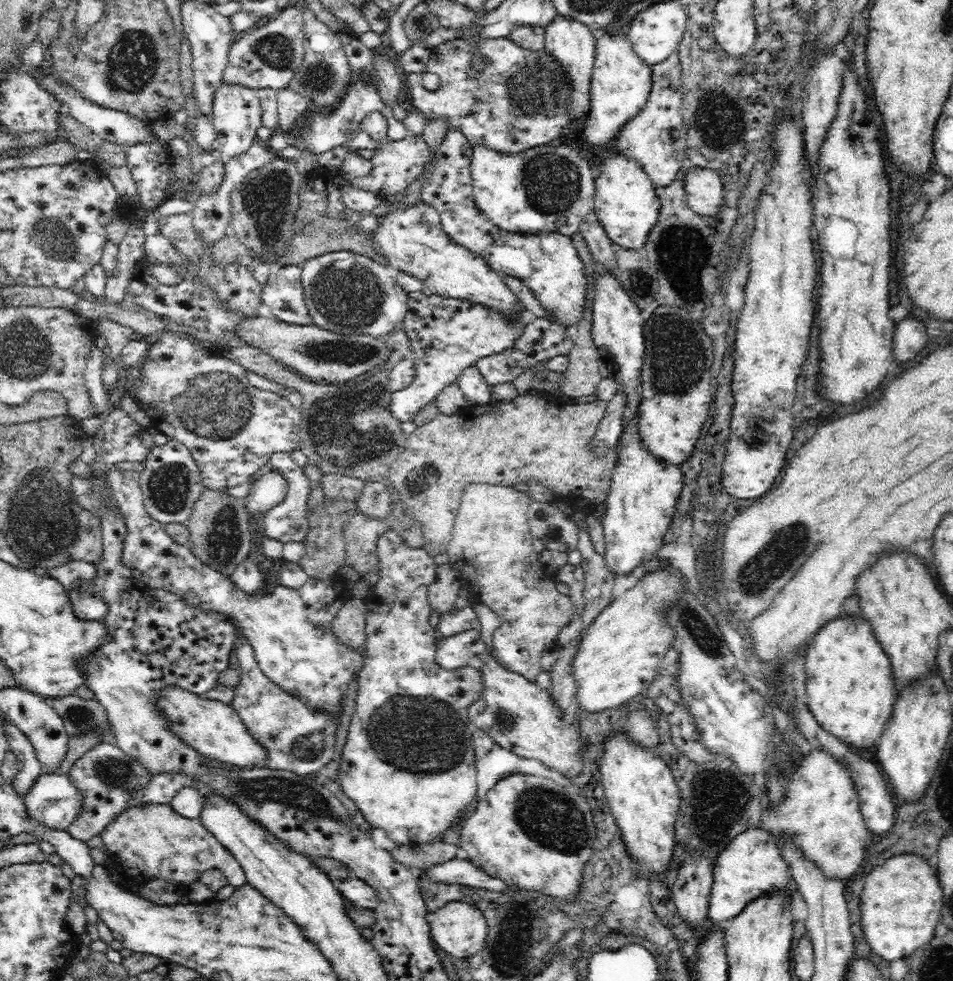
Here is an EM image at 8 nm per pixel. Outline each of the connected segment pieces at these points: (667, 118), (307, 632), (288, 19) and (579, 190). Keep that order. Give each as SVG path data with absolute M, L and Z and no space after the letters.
M674 51L666 60L653 64L651 71L652 86L645 107L621 128L620 135L617 136L616 147L626 157L642 164L654 187L660 188L672 183L680 175L683 171L684 158L688 157L687 134L681 113L683 88L680 76L682 76L682 63L680 63L680 57L678 57L678 51Z
M114 468L107 473L95 471L88 477L73 475L71 478L75 501L82 508L100 518L102 508L111 498L111 502L115 504L115 510L122 515L122 519L126 523L126 534L121 559L125 566L131 570L132 577L147 587L166 589L168 592L178 595L178 598L183 599L186 604L193 604L196 608L201 608L206 612L210 610L225 614L251 646L260 668L270 680L282 687L287 693L298 697L310 709L326 711L326 713L332 713L333 716L336 713L337 716L340 716L344 692L352 682L352 676L354 674L358 676L363 665L363 654L358 649L353 649L342 643L332 631L334 616L342 608L342 604L353 597L352 590L350 590L353 582L336 573L328 583L319 583L316 578L309 577L298 588L291 589L278 584L271 590L271 593L266 593L263 596L246 593L246 591L238 589L228 575L202 563L192 552L189 544L179 545L174 542L174 539L165 531L165 526L151 518L143 503L139 476L140 473L136 471Z
M294 2L278 16L272 16L239 35L230 50L222 83L238 83L253 89L286 87L294 69L301 65L306 50L303 46L304 26L303 9Z
M482 143L471 145L470 174L477 207L502 230L534 233L560 232L571 237L579 230L586 214L593 210L595 198L595 169L586 156L570 146L533 146L524 152L509 154L484 147Z

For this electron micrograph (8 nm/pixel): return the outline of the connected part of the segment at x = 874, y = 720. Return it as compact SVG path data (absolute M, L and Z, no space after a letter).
M842 616L821 626L810 641L805 673L807 706L818 724L847 745L877 746L892 717L898 690L890 658L878 644L870 622L858 616Z

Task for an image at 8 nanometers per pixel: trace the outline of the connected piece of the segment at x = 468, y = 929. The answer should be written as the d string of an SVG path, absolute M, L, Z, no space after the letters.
M452 901L434 912L428 911L427 921L434 942L448 955L456 958L464 958L480 952L484 948L484 942L489 934L488 924L486 924L486 918L482 916L482 912L464 901Z

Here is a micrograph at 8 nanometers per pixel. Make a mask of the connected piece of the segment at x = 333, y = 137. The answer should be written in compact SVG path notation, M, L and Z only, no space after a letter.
M355 77L351 82L350 88L346 90L346 94L340 99L340 105L330 113L324 115L321 108L312 108L309 126L300 128L293 134L281 132L274 132L272 136L266 141L269 149L281 158L282 149L286 146L295 146L299 150L307 149L311 151L316 157L323 152L330 150L335 146L348 146L350 152L356 152L358 149L370 149L373 151L380 148L380 141L373 139L365 130L362 130L361 120L372 111L378 111L386 117L387 120L387 137L392 142L398 142L402 138L406 138L407 128L403 122L400 122L393 113L390 105L384 104L384 101L377 90L378 85L373 80L366 80L360 77Z

